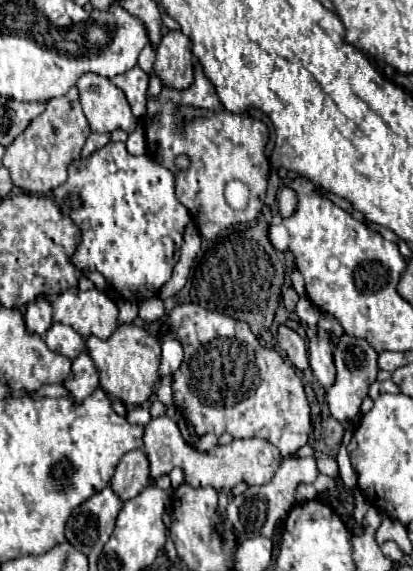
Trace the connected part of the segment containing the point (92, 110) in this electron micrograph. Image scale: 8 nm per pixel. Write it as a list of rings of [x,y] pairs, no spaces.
[[[87,73],[77,81],[77,87],[85,117],[93,131],[113,133],[115,129],[123,129],[131,133],[135,129],[137,119],[131,113],[125,93],[109,79]]]

